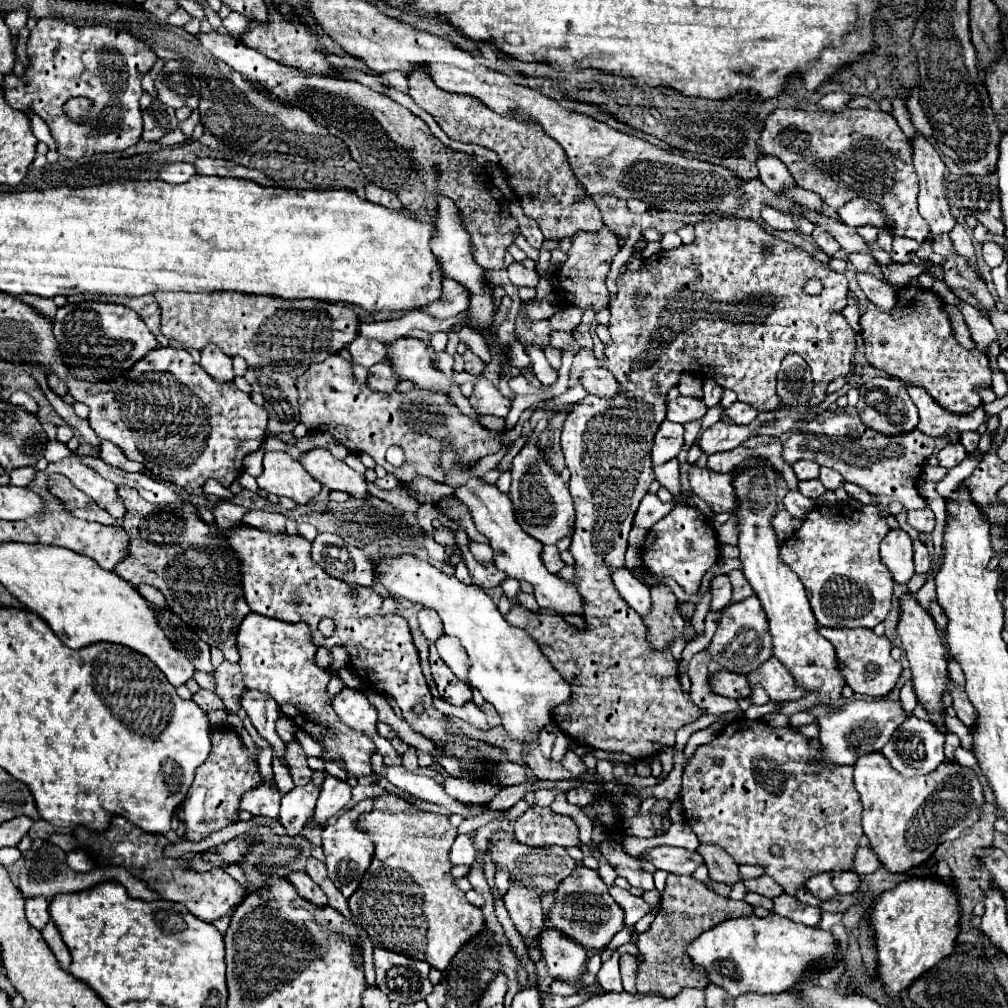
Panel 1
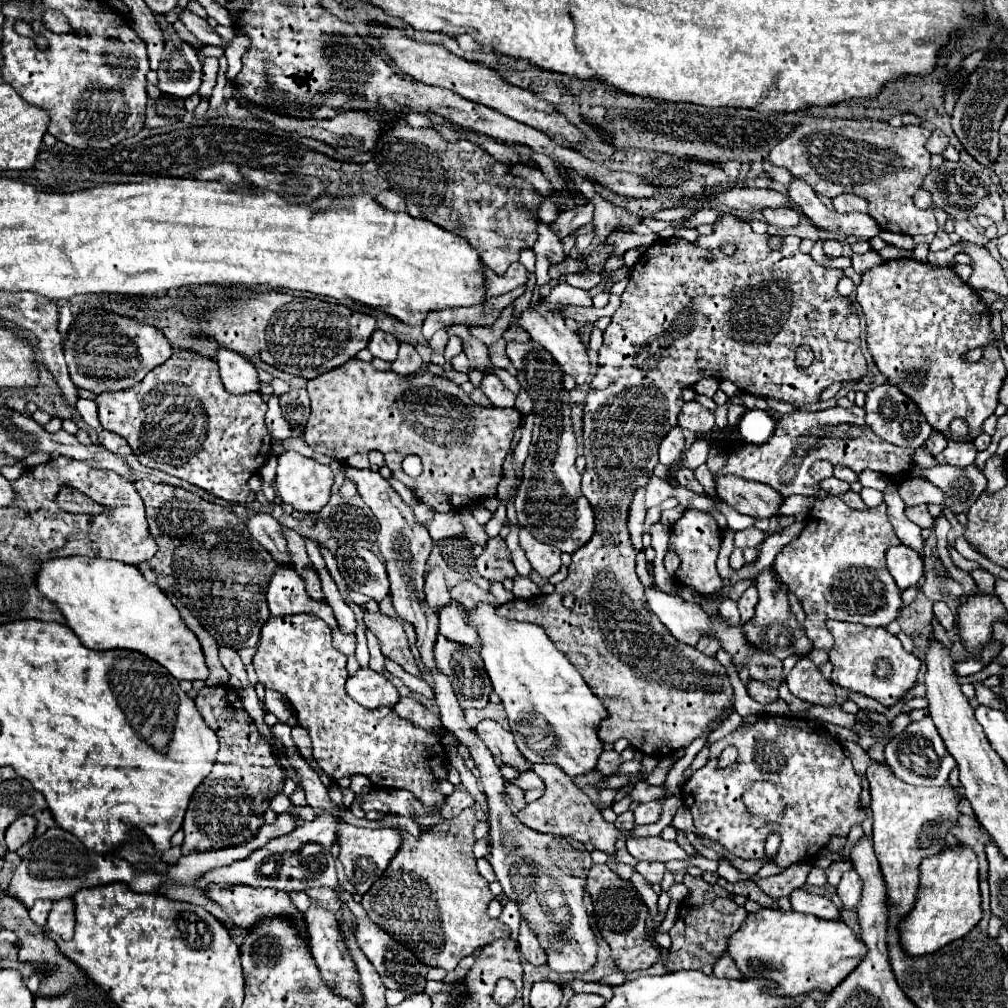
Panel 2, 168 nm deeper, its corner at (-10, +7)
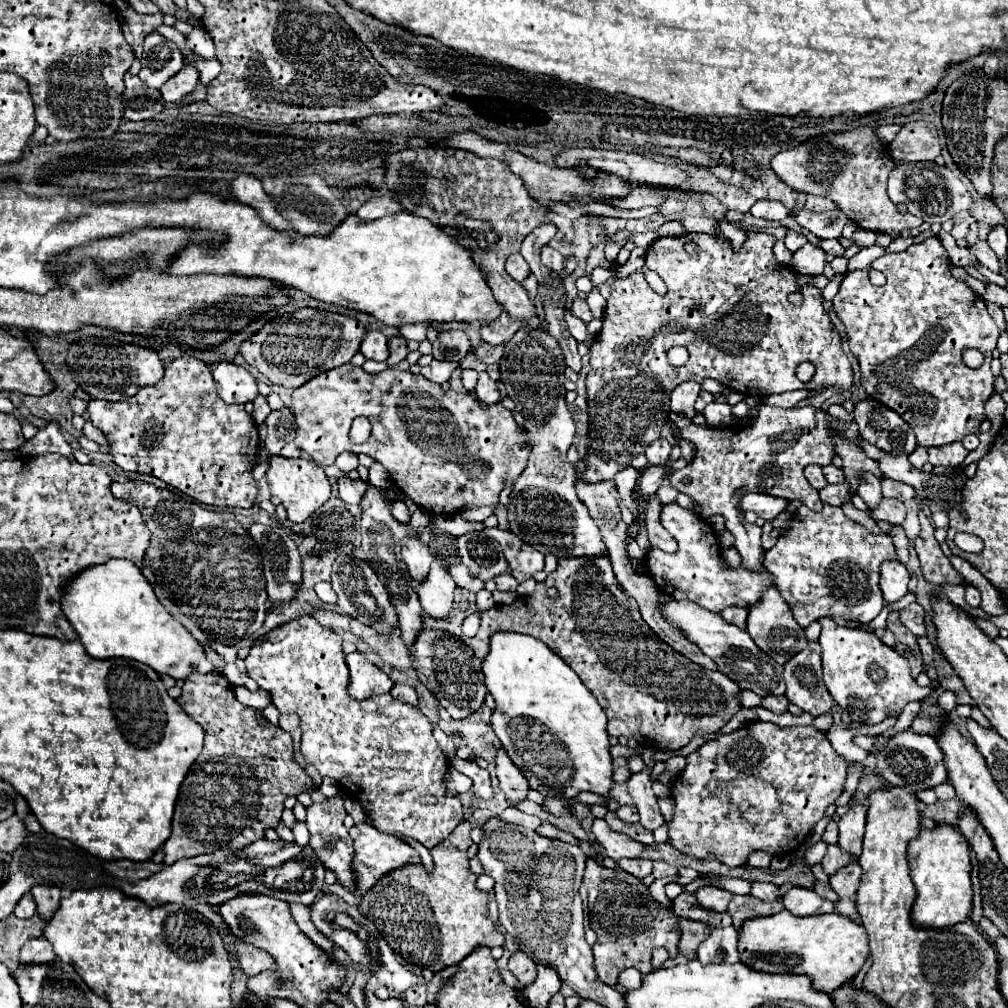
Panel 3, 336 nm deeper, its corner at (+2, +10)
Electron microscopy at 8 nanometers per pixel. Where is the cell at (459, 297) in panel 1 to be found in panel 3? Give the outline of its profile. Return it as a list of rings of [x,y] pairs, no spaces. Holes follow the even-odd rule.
[[[517,252],[517,254],[509,256],[507,272],[509,272],[509,276],[511,276],[513,280],[523,282],[523,280],[525,280],[525,276],[529,276],[529,272],[531,272],[531,270],[529,270],[529,264],[523,260],[523,256]]]

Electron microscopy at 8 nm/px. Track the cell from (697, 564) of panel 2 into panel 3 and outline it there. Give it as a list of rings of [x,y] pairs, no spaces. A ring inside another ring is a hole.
[[[665,504],[661,510],[663,528],[677,540],[679,548],[675,554],[665,554],[651,550],[647,554],[647,566],[651,578],[657,582],[663,594],[669,594],[675,600],[693,600],[711,612],[721,612],[733,604],[753,606],[759,600],[761,590],[773,584],[769,572],[753,574],[745,568],[723,568],[719,562],[719,542],[713,528],[695,512],[673,504]]]

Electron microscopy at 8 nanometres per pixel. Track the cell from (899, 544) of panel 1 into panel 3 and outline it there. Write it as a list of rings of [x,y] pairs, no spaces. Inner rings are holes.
[[[887,560],[881,564],[881,592],[885,602],[895,602],[907,594],[909,572],[899,560]]]

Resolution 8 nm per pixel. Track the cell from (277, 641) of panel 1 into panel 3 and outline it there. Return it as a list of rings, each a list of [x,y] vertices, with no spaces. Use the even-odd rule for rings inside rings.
[[[303,616],[273,628],[265,640],[251,646],[245,666],[259,688],[271,694],[271,700],[281,714],[297,714],[301,718],[301,754],[307,764],[315,766],[321,776],[333,778],[351,798],[359,800],[375,828],[385,834],[415,838],[423,846],[433,848],[463,820],[461,800],[457,796],[447,796],[445,792],[443,776],[447,772],[447,760],[431,734],[433,726],[421,710],[399,702],[389,694],[373,696],[363,702],[349,698],[349,670],[345,668],[341,642],[337,632],[323,628],[315,618]]]

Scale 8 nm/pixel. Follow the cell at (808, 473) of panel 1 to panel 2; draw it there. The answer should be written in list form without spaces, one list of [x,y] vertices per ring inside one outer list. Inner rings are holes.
[[[815,461],[813,467],[811,467],[811,477],[813,477],[815,481],[833,477],[833,465],[831,465],[829,461]]]

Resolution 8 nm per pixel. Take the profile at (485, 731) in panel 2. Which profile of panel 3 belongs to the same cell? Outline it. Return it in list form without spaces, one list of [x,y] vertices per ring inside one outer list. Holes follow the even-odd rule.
[[[497,748],[497,754],[495,754],[495,774],[497,774],[499,786],[505,792],[509,802],[517,802],[527,796],[529,782],[523,776],[523,772],[509,760],[509,756],[503,748]]]

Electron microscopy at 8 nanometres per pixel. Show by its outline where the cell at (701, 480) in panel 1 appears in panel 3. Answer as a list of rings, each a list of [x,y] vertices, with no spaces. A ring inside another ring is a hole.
[[[743,492],[739,502],[741,502],[741,510],[751,510],[763,520],[775,518],[787,506],[787,500],[775,498],[775,496],[769,496],[769,494],[759,494],[759,492]]]

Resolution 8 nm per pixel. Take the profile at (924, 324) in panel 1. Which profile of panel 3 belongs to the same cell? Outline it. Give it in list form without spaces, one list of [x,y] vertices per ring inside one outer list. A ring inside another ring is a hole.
[[[933,236],[903,252],[877,258],[871,268],[885,274],[887,282],[883,286],[873,286],[867,270],[853,270],[843,278],[841,288],[833,298],[835,310],[847,328],[851,352],[859,360],[861,380],[867,394],[905,418],[913,428],[919,446],[943,446],[963,440],[967,434],[975,434],[985,420],[985,402],[993,394],[995,376],[989,364],[999,338],[999,328],[987,314],[985,300],[967,284],[951,276],[949,256],[939,238]],[[967,348],[983,352],[985,362],[981,368],[971,370],[963,364],[963,350]]]

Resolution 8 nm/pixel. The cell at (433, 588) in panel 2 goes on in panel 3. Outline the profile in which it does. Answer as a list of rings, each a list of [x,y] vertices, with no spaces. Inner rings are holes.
[[[405,540],[401,554],[403,554],[403,560],[405,560],[415,584],[425,582],[425,578],[429,576],[431,560],[433,560],[429,548],[419,540]]]

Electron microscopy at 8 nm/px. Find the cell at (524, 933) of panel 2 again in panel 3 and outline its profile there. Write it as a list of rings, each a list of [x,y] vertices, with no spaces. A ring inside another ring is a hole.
[[[517,950],[511,958],[509,958],[509,970],[517,976],[519,984],[517,988],[523,988],[525,984],[531,984],[537,976],[537,964],[521,950]]]

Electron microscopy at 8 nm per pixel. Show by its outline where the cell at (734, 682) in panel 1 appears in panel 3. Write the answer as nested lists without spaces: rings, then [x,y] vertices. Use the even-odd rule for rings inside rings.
[[[769,694],[769,696],[761,698],[761,706],[771,710],[771,712],[787,712],[787,704],[789,704],[789,700],[785,696]]]

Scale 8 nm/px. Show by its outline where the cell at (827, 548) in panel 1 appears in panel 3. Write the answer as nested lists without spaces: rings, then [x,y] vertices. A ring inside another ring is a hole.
[[[801,504],[791,528],[765,552],[765,568],[801,628],[821,616],[843,616],[867,624],[885,604],[879,590],[879,566],[895,558],[891,536],[871,534],[865,526],[849,520],[839,506],[825,504],[819,512],[813,512]]]

